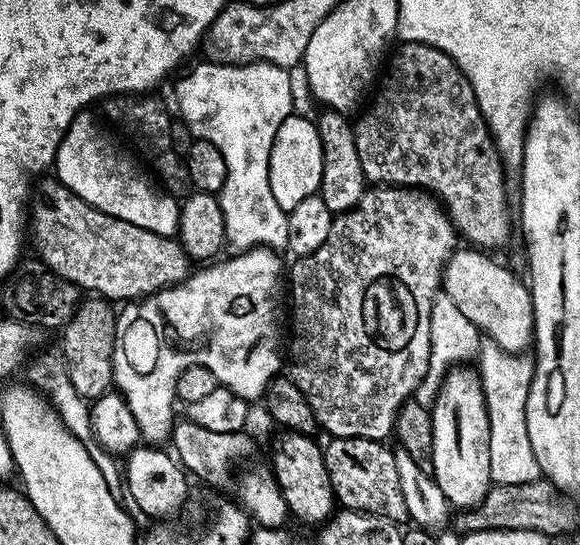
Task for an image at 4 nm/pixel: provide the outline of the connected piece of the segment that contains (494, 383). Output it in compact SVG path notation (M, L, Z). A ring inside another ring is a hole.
M496 345L482 346L479 352L479 374L485 404L489 414L489 432L491 433L491 480L494 484L523 485L542 478L539 461L535 461L535 453L531 449L531 437L527 437L527 393L533 380L534 360L528 354L507 352Z

